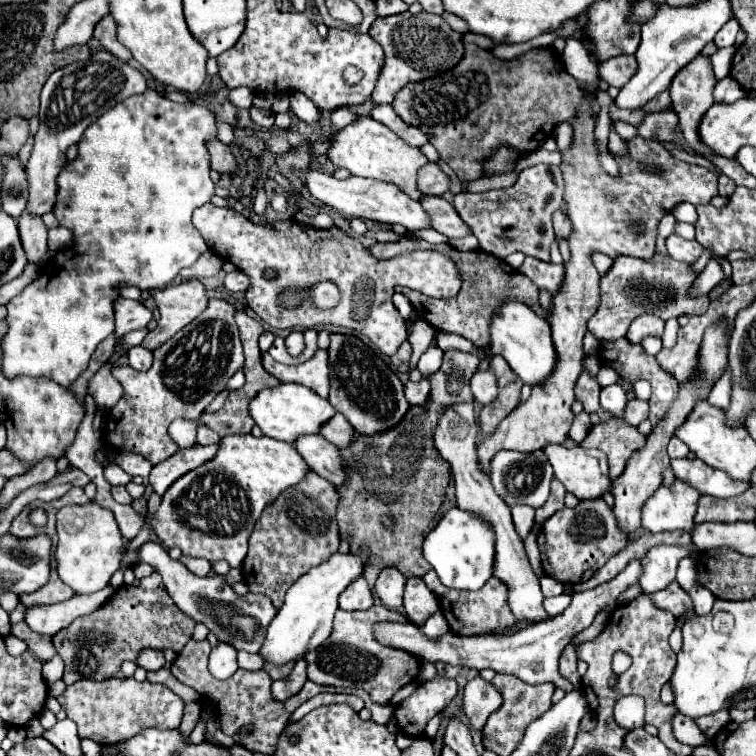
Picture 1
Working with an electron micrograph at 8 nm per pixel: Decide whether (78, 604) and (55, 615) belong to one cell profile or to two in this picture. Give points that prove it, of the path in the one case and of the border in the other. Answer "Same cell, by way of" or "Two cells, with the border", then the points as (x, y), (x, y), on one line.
Same cell, by way of (66, 610)

